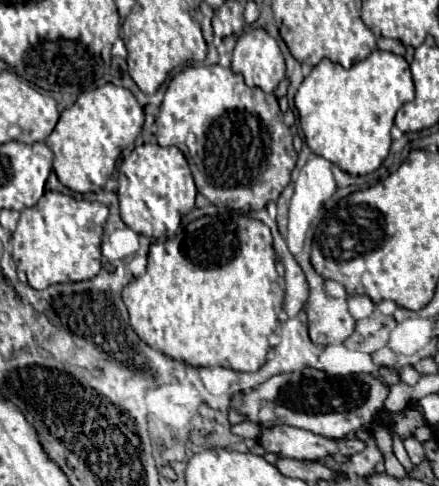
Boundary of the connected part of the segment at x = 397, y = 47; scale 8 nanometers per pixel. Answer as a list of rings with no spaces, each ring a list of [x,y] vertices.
[[[377,38],[377,48],[385,50],[385,52],[393,52],[393,54],[405,54],[405,46],[399,40],[391,40],[391,38]]]

